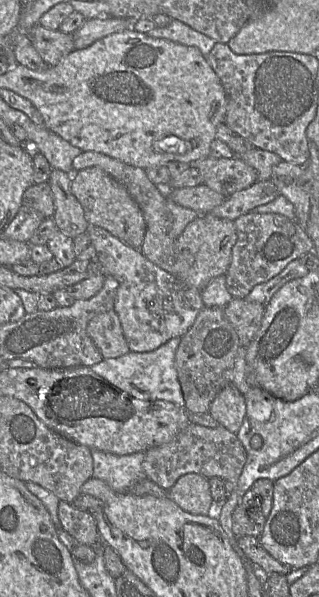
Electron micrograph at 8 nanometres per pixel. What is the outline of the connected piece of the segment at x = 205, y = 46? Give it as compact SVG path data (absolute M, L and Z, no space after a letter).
M172 19L166 27L155 27L147 34L154 38L166 39L178 44L197 47L205 57L212 51L216 44L214 39L176 19Z

